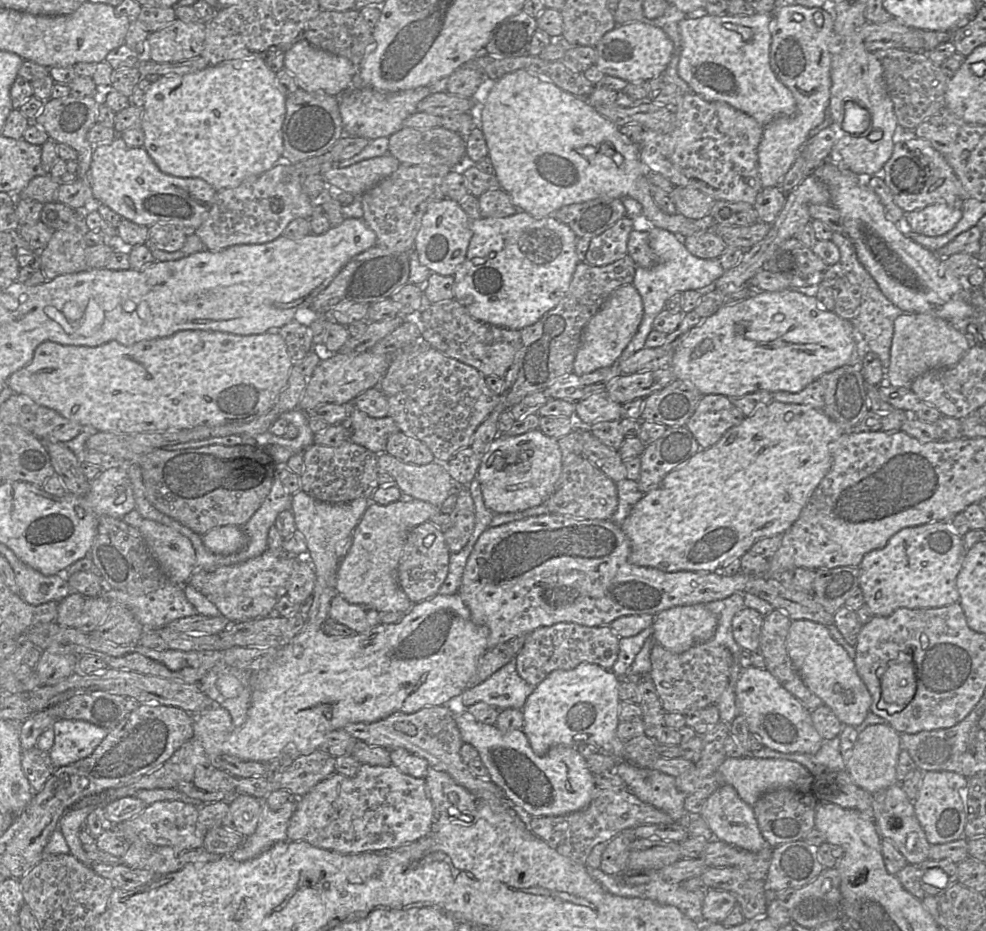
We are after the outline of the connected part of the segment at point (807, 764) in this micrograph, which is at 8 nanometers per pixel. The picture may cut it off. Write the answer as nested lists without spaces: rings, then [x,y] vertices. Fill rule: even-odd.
[[[839,735],[833,739],[824,740],[815,754],[783,753],[763,747],[759,751],[751,751],[751,758],[777,758],[797,762],[804,766],[814,777],[824,772],[837,772],[845,770],[843,754],[840,752]]]

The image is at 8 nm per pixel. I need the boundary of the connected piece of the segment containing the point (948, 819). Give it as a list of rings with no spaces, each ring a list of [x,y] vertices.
[[[951,771],[924,772],[918,796],[913,801],[915,815],[930,845],[945,844],[963,837],[966,824],[968,778]]]

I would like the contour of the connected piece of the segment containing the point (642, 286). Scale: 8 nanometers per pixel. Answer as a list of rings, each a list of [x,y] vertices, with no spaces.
[[[648,227],[649,246],[656,255],[657,263],[651,268],[637,267],[633,286],[639,292],[643,303],[642,321],[626,348],[622,351],[619,361],[625,360],[635,352],[644,348],[647,336],[653,329],[653,320],[664,309],[665,301],[675,293],[687,290],[705,291],[713,287],[725,272],[719,258],[702,259],[692,255],[685,247],[683,240],[677,235],[656,227]]]

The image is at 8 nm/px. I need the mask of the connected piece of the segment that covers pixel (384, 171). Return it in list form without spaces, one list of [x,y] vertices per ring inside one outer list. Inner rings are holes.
[[[389,153],[364,159],[344,168],[332,168],[335,163],[338,162],[323,163],[320,174],[328,183],[354,195],[362,195],[400,165],[398,159]]]

